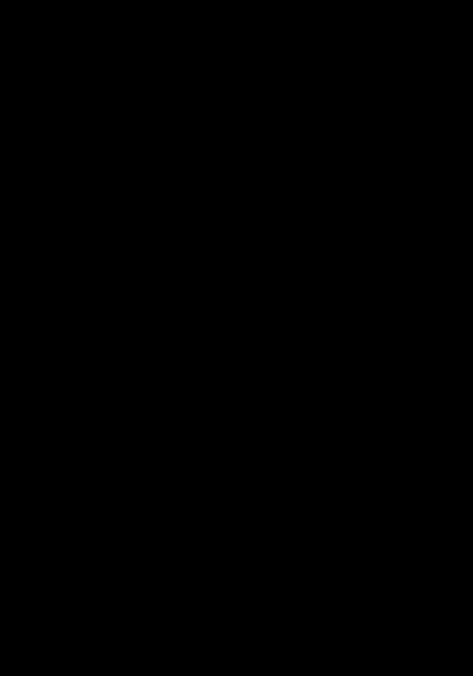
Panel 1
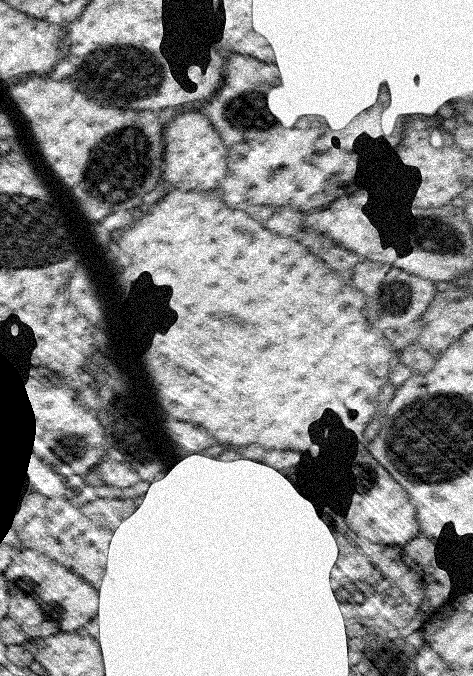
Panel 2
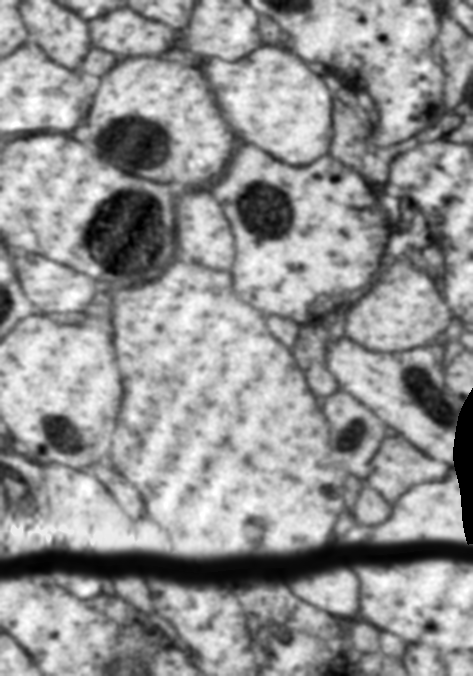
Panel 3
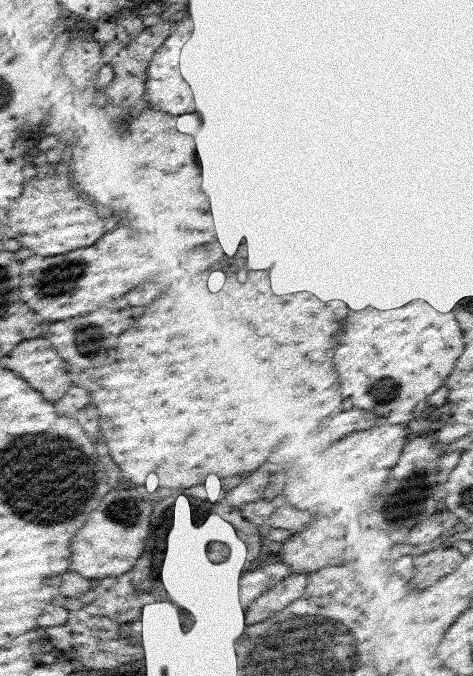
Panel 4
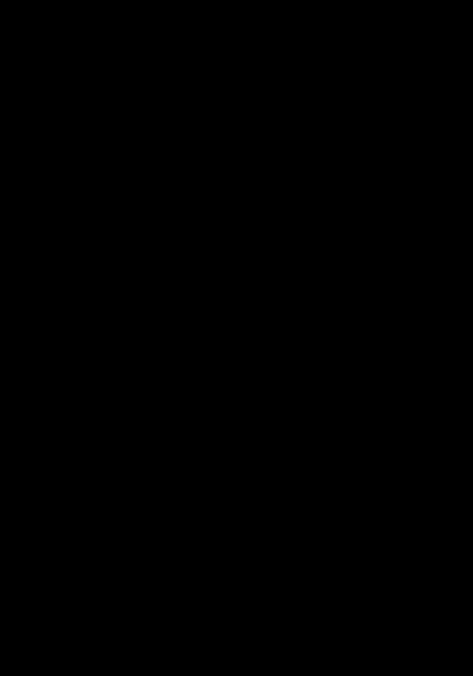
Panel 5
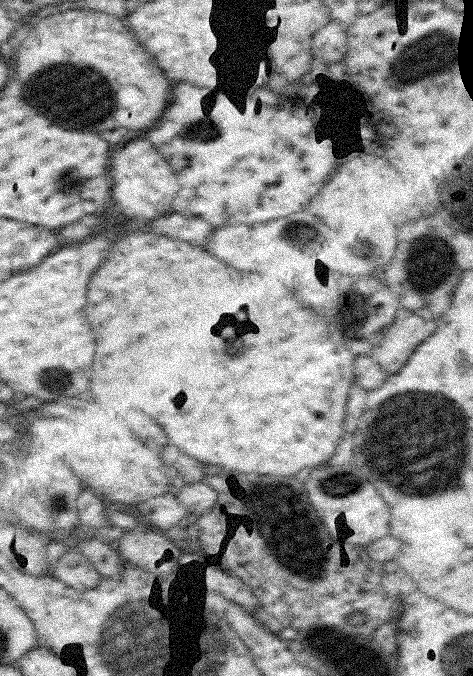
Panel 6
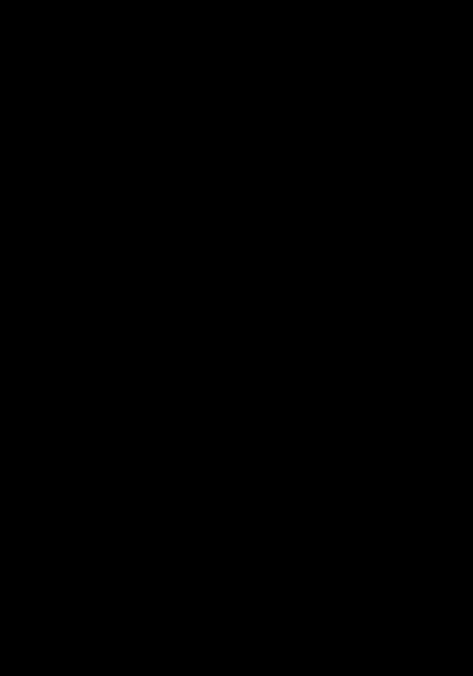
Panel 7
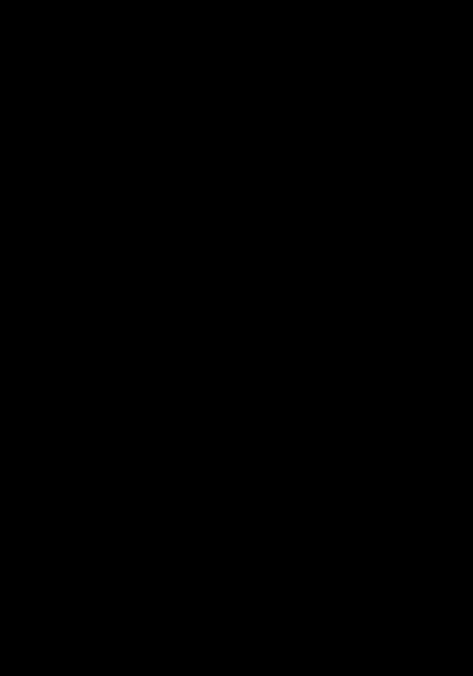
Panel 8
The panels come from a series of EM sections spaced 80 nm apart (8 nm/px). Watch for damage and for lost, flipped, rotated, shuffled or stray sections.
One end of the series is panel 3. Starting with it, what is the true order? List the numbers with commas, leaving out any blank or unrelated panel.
3, 2, 4, 6

